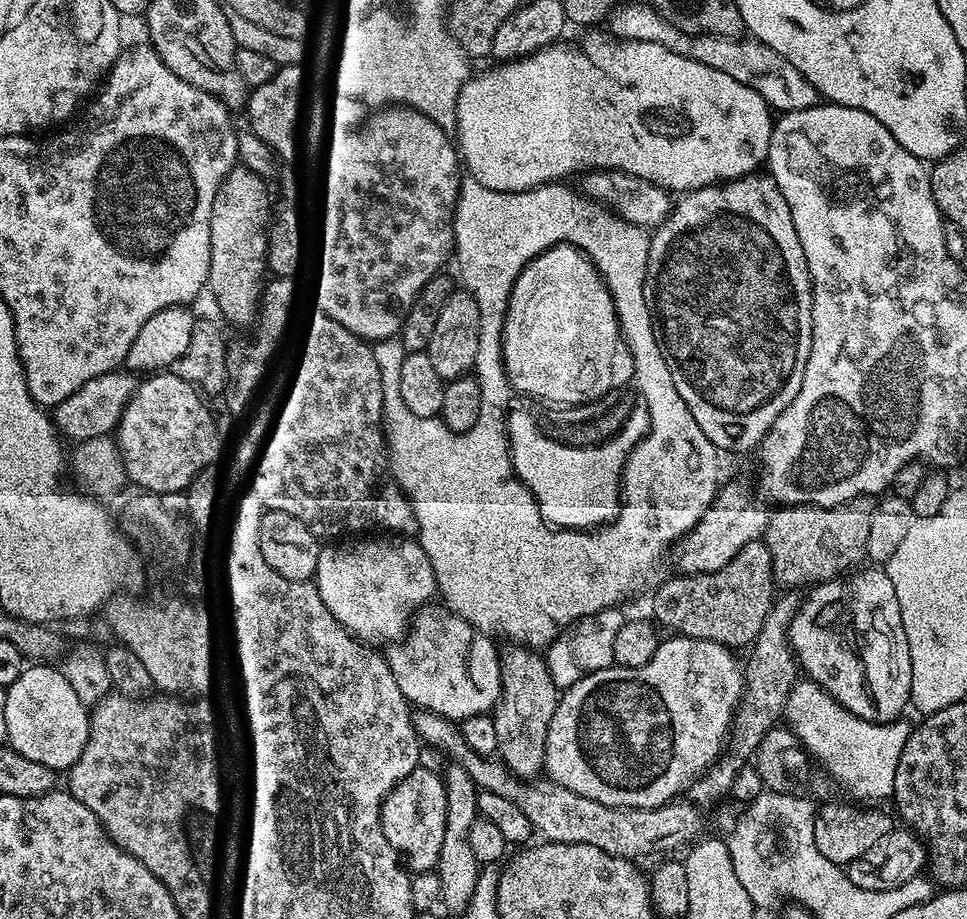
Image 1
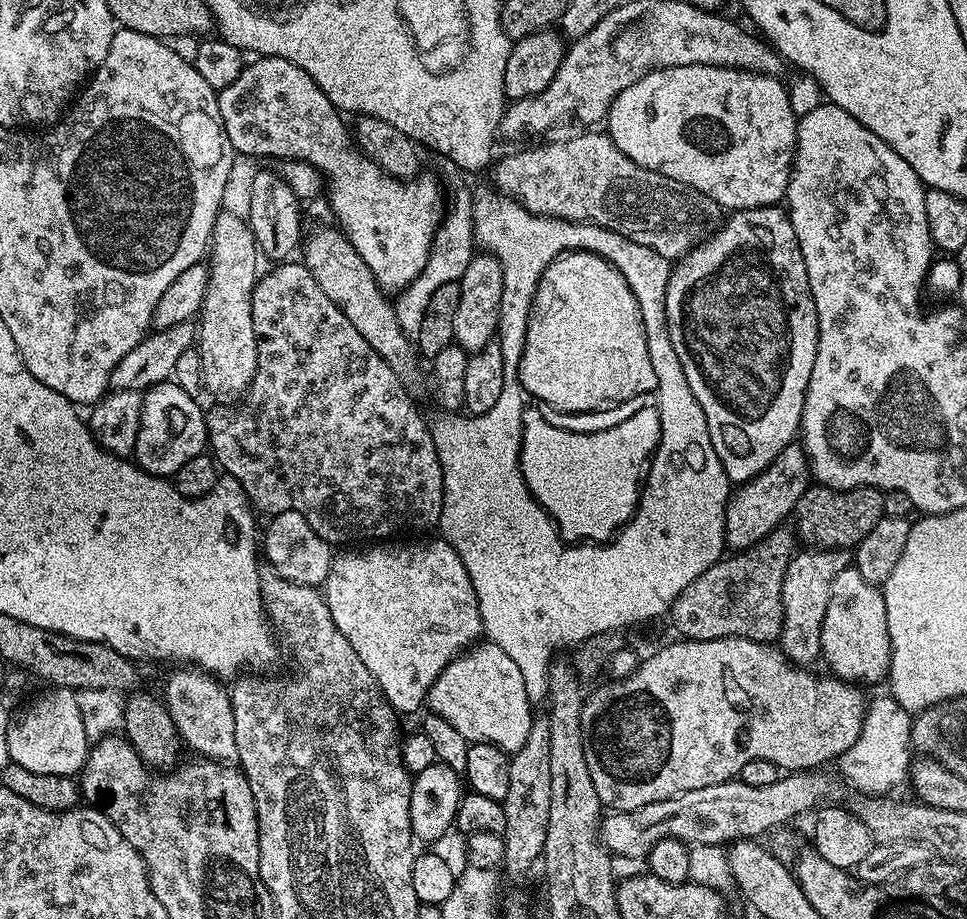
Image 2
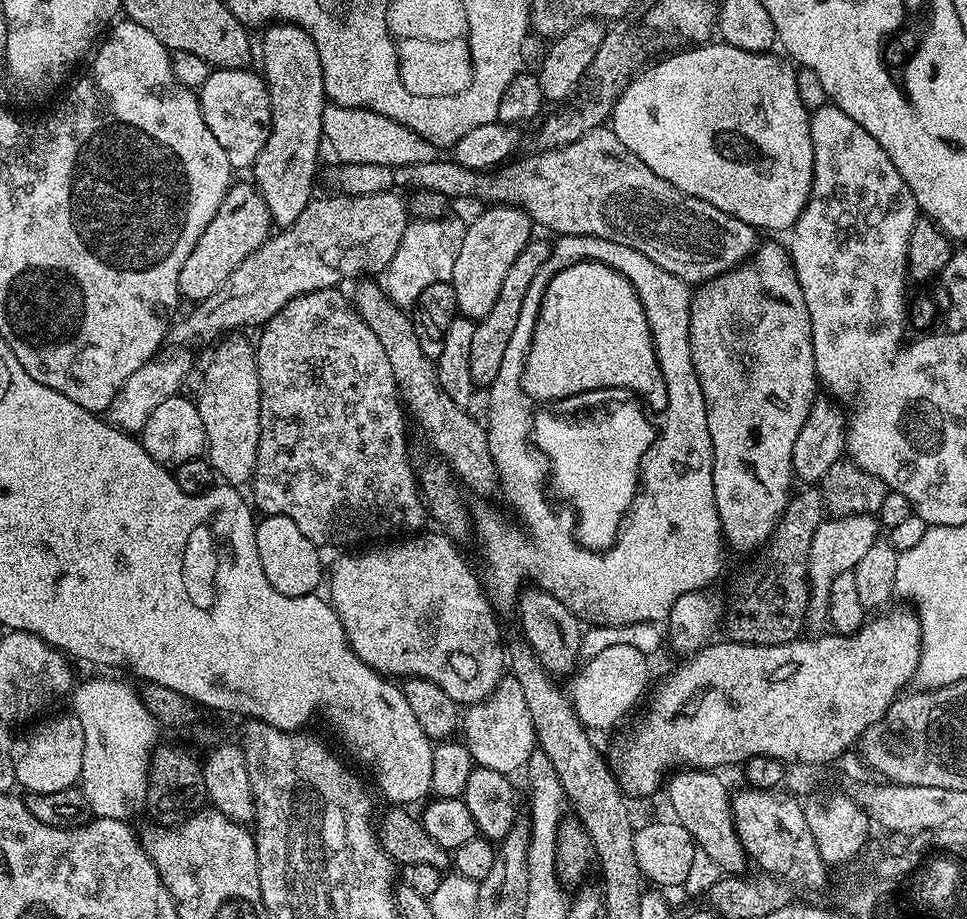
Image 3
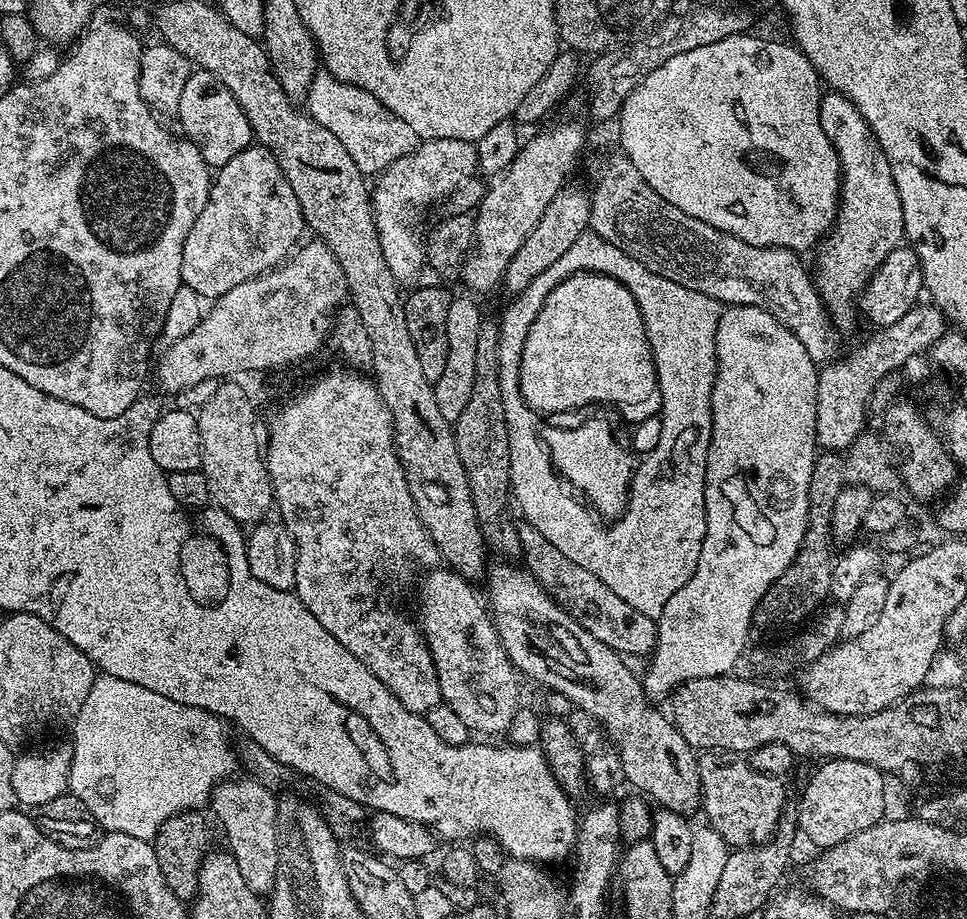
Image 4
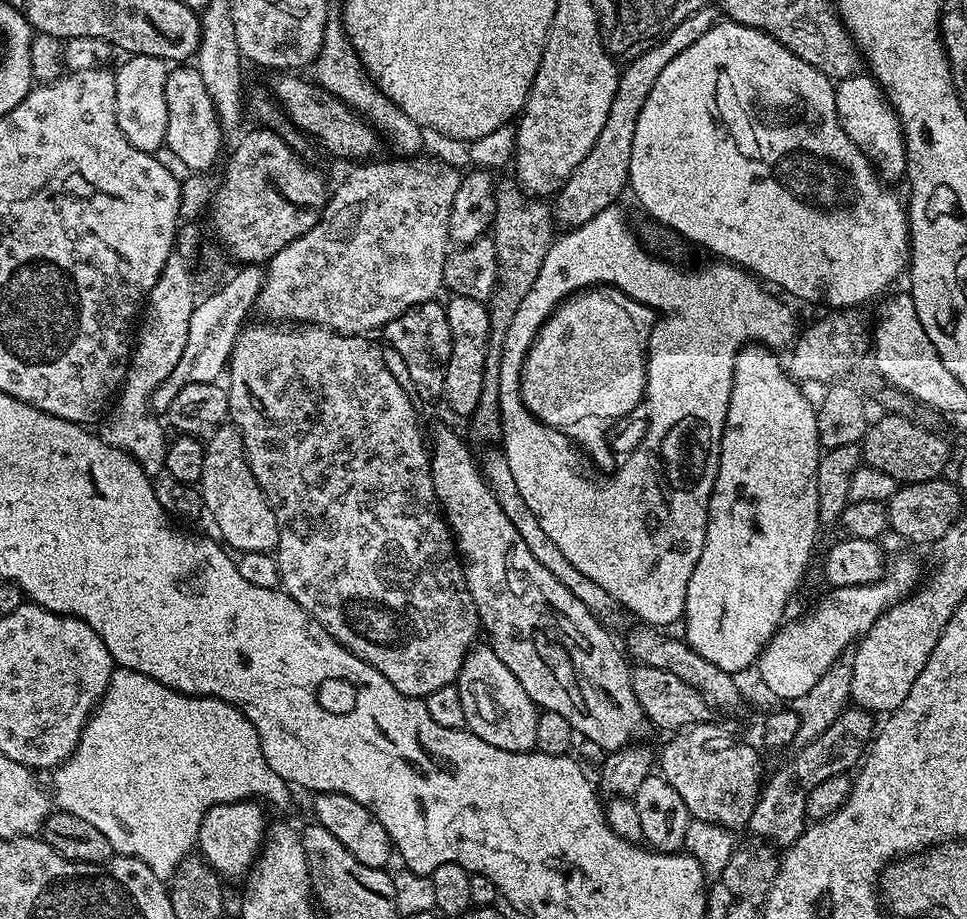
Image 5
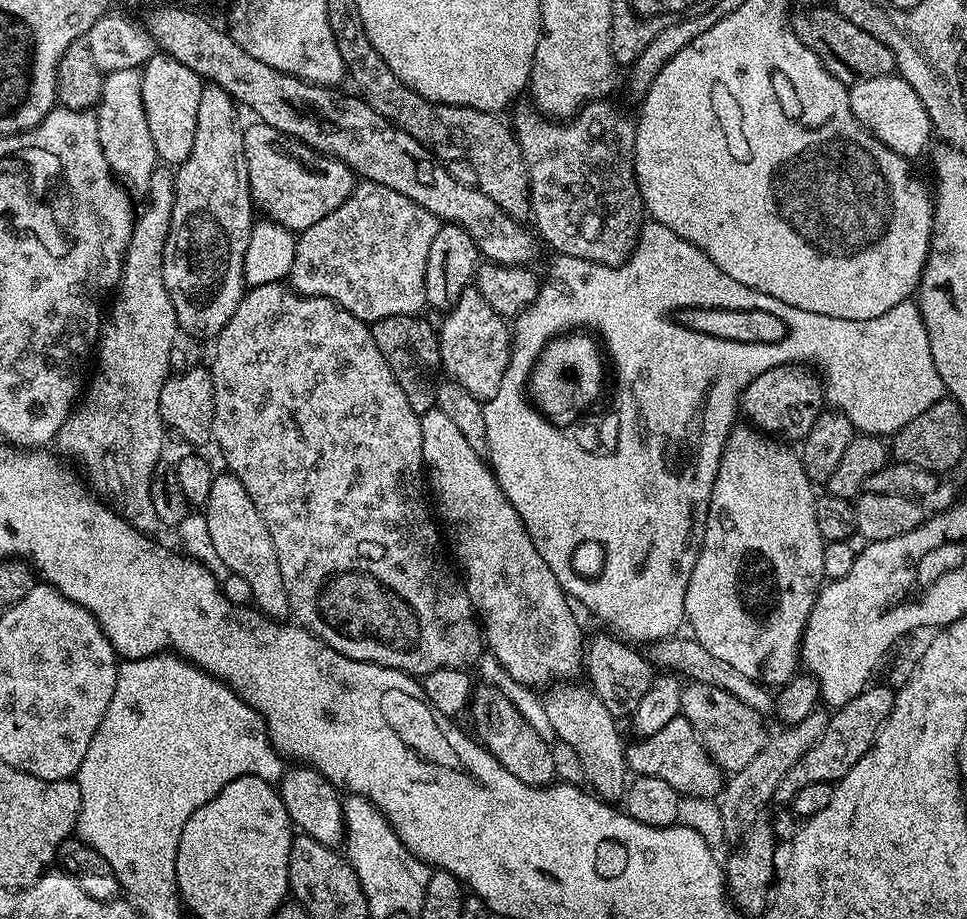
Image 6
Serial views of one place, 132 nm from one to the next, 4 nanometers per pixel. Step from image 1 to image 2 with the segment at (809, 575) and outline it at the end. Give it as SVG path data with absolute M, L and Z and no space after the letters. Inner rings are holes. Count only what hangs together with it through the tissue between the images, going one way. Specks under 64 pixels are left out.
M809 486L798 498L794 513L795 531L805 545L814 548L855 549L884 517L884 492L879 488L825 488Z

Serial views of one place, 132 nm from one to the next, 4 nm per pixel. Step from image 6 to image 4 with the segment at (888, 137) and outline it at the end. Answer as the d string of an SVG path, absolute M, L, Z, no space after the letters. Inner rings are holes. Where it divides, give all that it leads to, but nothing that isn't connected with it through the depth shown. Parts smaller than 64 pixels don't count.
M825 91L820 97L820 121L822 130L826 130L840 159L840 209L836 211L836 222L832 225L831 232L815 249L814 283L833 325L844 333L851 330L856 316L858 320L858 308L854 301L863 292L878 268L886 262L888 255L894 249L901 247L905 239L902 198L898 194L898 186L894 186L894 174L890 170L890 162L886 162L882 146L878 146L878 138L874 138L866 118L858 114L858 106L854 106L850 98L846 98L841 92Z

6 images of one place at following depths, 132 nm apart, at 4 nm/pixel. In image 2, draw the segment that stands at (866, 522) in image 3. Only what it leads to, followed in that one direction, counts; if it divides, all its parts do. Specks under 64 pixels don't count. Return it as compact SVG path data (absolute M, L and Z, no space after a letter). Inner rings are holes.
M805 547L793 555L790 566L786 566L786 578L782 578L782 630L778 647L780 653L793 664L811 665L811 660L821 659L820 643L822 642L822 618L826 618L826 602L830 602L830 586L834 586L834 578L842 574L854 560L851 551L842 548Z

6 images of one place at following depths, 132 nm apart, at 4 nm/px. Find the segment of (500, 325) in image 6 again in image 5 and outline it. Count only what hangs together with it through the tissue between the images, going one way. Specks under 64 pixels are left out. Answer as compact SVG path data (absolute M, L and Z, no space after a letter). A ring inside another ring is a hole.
M453 295L447 301L448 321L450 322L450 338L452 345L450 346L450 358L448 365L444 368L446 374L446 382L444 383L443 403L448 403L448 408L456 416L471 417L474 406L478 406L478 397L482 394L482 374L486 360L486 342L490 330L490 318L488 317L488 309L483 303L473 300L473 298L464 298Z

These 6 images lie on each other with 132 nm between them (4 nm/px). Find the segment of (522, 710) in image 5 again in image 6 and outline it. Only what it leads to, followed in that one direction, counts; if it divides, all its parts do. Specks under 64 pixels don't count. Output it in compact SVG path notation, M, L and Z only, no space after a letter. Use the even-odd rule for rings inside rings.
M494 686L489 689L479 689L470 701L470 713L476 719L477 735L484 747L498 758L498 762L502 762L502 766L506 766L506 770L522 778L522 782L533 784L535 788L551 785L557 779L552 744L538 734L530 722L526 722L524 715L512 705L503 691Z

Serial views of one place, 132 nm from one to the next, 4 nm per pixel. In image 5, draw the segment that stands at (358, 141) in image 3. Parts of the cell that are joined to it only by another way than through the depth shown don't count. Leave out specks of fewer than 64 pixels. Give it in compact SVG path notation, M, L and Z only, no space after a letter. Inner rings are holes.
M330 4L326 10L326 26L323 28L323 44L318 58L312 65L313 81L321 88L334 94L340 101L353 111L359 113L373 128L399 151L402 156L414 156L422 148L423 129L408 115L403 114L400 107L394 105L386 94L382 94L377 84L370 78L362 66L353 44L345 34L343 24L343 9L336 4Z

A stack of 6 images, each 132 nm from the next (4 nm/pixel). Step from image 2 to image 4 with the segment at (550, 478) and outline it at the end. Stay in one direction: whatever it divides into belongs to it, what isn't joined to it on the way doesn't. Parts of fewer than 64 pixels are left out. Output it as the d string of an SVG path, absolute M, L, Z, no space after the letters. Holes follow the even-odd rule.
M592 418L578 426L543 427L540 433L557 473L575 491L580 490L599 515L604 514L609 520L617 519L627 507L630 481L636 464L634 460L632 462L633 455L628 450L627 453L618 442L609 422Z

